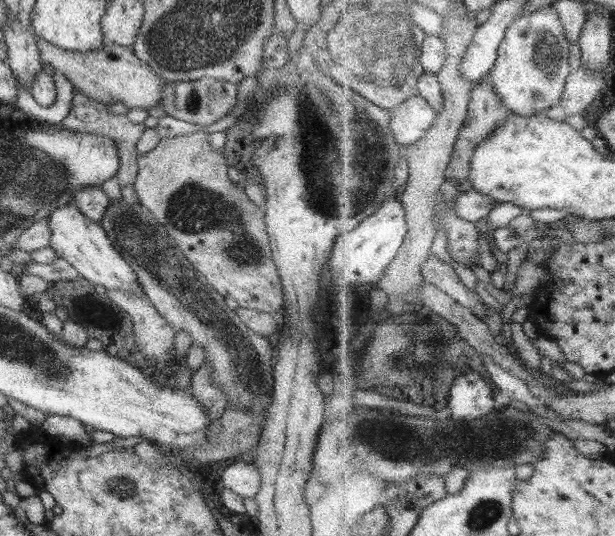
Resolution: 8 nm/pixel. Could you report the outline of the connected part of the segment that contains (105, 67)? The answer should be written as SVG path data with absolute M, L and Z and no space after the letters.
M36 35L36 40L42 61L52 65L53 70L64 73L76 91L95 99L95 101L108 106L120 101L129 110L134 108L147 110L157 107L163 99L161 93L169 82L163 82L147 63L136 56L132 47L105 41L96 50L73 52L51 45L38 35Z

